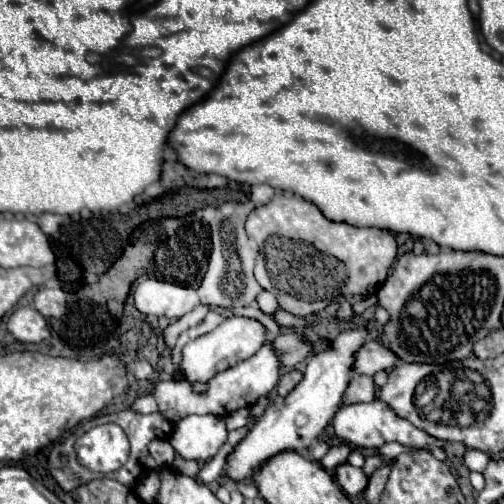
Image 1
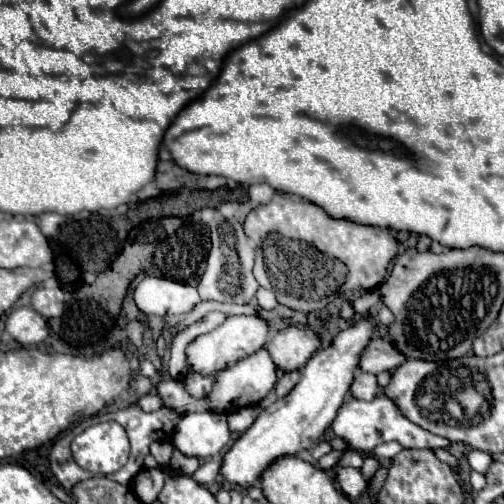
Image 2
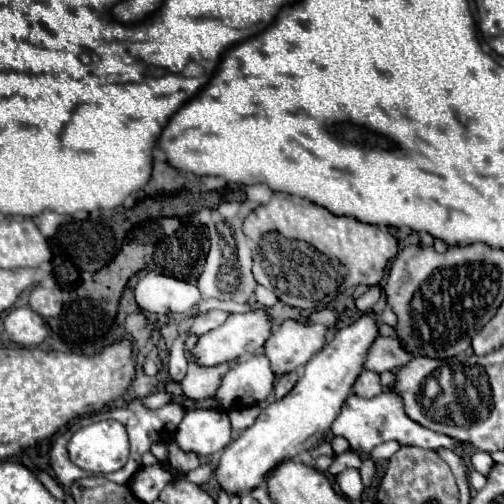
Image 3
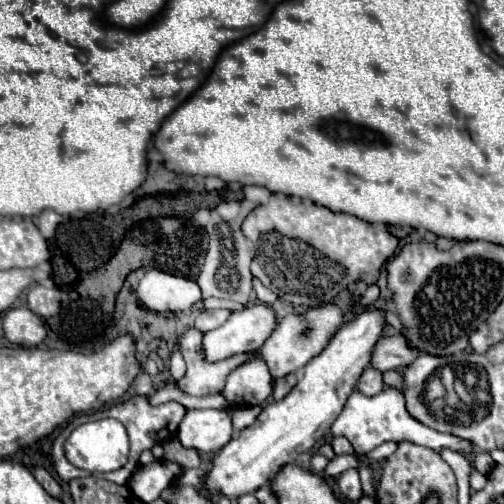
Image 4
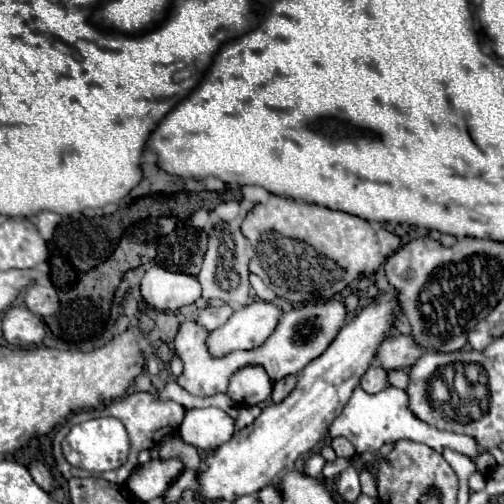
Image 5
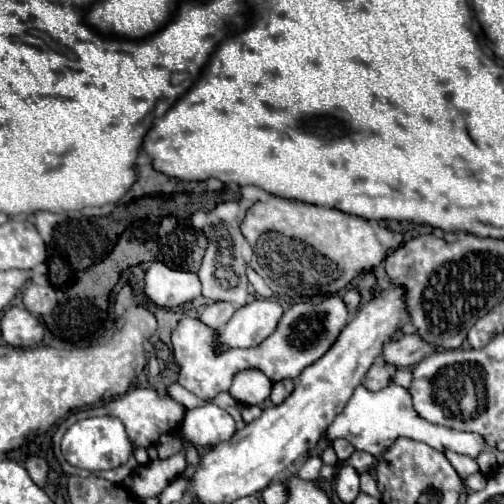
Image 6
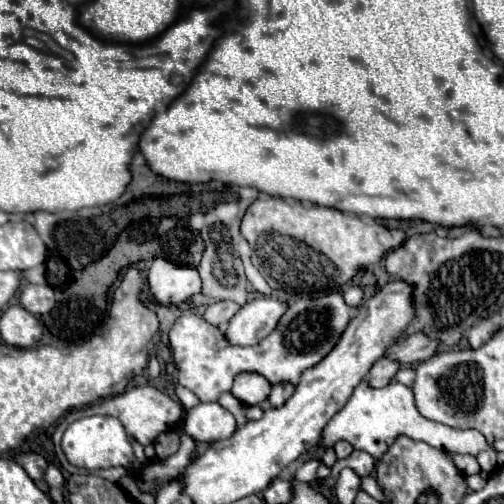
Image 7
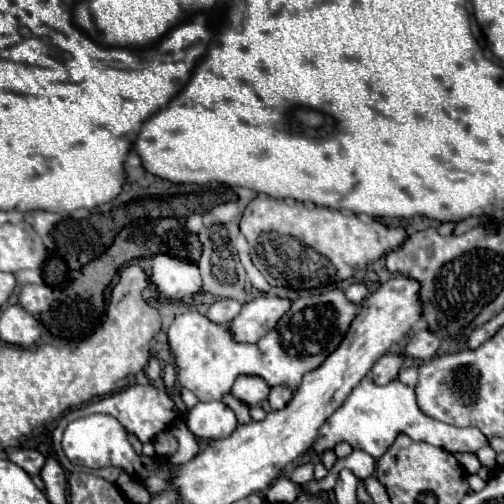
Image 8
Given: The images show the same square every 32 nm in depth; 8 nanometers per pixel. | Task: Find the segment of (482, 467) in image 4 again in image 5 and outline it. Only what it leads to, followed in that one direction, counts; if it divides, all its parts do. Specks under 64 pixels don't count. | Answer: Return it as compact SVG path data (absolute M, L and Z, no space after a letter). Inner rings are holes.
M480 452L480 456L474 458L474 464L476 464L478 472L482 472L484 476L488 476L496 468L496 460L492 458L490 452Z

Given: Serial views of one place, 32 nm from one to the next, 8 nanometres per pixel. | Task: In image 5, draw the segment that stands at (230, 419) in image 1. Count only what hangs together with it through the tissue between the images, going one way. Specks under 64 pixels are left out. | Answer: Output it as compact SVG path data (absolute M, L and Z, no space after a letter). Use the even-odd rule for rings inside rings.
M242 406L238 408L238 416L236 416L236 428L244 428L248 424L252 424L260 414L260 406Z

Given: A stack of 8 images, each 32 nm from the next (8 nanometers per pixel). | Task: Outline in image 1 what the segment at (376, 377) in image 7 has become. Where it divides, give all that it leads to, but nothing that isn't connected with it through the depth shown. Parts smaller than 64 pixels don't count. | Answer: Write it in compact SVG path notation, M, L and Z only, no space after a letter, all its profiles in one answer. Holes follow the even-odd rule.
M354 374L348 382L342 404L358 404L358 402L372 402L372 400L376 400L376 386L372 376Z

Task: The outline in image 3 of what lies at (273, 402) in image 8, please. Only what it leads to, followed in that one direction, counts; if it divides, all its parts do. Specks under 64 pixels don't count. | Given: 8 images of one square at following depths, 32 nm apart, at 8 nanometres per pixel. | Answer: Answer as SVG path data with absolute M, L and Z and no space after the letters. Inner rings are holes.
M288 372L288 374L282 374L278 380L276 380L276 386L274 386L274 394L276 398L284 398L292 388L294 384L298 382L298 374L296 372Z

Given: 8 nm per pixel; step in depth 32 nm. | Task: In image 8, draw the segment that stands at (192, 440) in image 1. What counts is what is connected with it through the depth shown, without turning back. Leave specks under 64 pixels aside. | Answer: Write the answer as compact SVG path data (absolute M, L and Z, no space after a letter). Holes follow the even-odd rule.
M198 402L188 410L186 426L200 440L220 440L230 436L238 422L234 412L222 402Z

